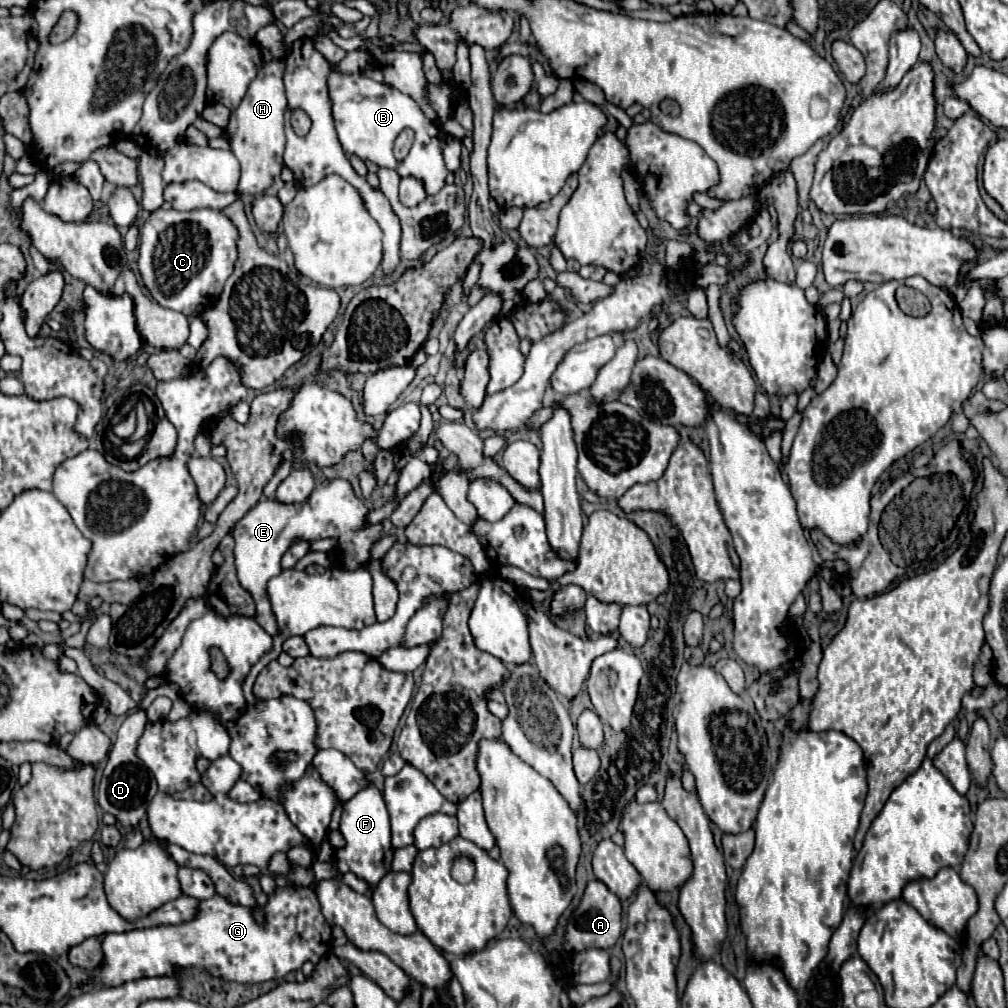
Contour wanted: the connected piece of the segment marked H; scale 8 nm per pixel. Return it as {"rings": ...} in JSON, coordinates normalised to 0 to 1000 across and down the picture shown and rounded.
{"rings":[[[270,60],[260,63],[254,77],[248,81],[244,95],[238,105],[230,111],[228,123],[224,127],[224,137],[228,149],[240,165],[240,175],[236,183],[238,192],[260,192],[272,181],[272,173],[282,167],[282,109],[284,109],[284,87],[282,87],[282,62]]]}

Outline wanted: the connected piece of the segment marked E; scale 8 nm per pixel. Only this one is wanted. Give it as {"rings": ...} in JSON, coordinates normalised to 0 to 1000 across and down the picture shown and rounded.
{"rings":[[[329,476],[317,480],[308,496],[302,496],[300,500],[276,500],[274,496],[258,496],[236,520],[232,522],[232,536],[234,536],[234,567],[236,577],[240,583],[244,583],[252,597],[254,597],[254,617],[268,629],[276,631],[278,623],[274,617],[274,611],[268,601],[268,593],[264,589],[264,579],[270,571],[278,569],[278,556],[282,548],[288,544],[288,540],[296,534],[302,536],[315,536],[315,534],[333,534],[333,552],[335,562],[339,563],[357,563],[365,560],[367,556],[367,544],[377,534],[379,522],[361,522],[365,504],[359,500],[357,494],[351,492],[349,482],[343,476]]]}

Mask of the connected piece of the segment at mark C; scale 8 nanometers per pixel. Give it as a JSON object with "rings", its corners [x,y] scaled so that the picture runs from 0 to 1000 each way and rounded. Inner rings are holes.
{"rings":[[[153,208],[139,226],[137,268],[149,294],[185,313],[212,304],[236,258],[236,226],[218,208]]]}

